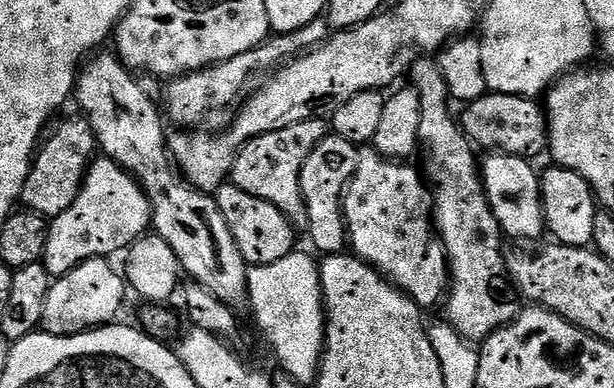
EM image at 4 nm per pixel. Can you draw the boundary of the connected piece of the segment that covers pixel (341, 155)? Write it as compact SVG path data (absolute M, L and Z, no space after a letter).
M333 133L327 134L304 161L300 173L302 202L306 212L305 230L310 230L310 239L314 242L313 250L322 251L323 256L341 255L347 250L346 218L342 212L342 197L346 186L352 181L358 164L359 148L344 141L344 137Z

